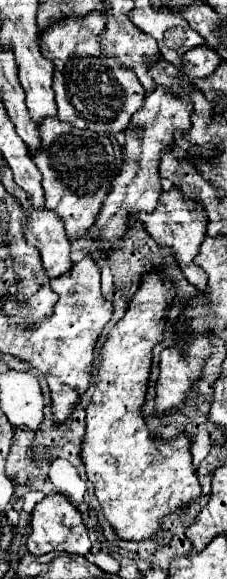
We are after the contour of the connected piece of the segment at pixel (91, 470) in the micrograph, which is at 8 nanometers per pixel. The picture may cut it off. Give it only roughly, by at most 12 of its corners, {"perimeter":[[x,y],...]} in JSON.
{"perimeter":[[143,278],[111,328],[81,460],[121,540],[201,496],[185,434],[141,414],[175,290]]}

